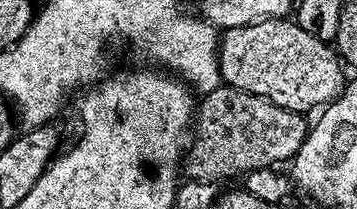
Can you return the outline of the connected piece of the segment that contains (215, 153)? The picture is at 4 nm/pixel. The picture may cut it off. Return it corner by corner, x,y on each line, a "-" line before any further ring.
225,85
201,96
192,124
190,146
184,152
184,175
205,183
245,177
249,171
274,167
293,160
304,145
308,123
296,111
289,111
256,93

